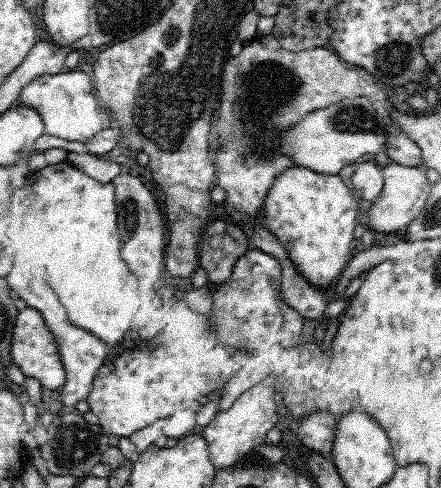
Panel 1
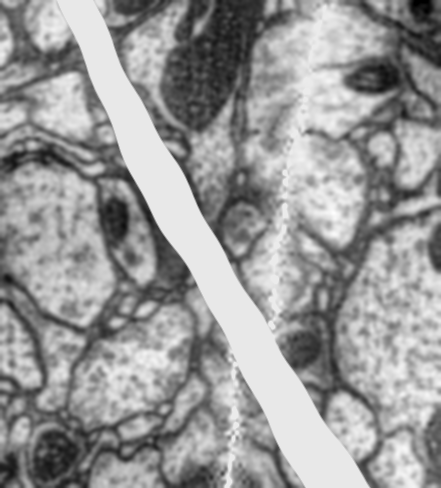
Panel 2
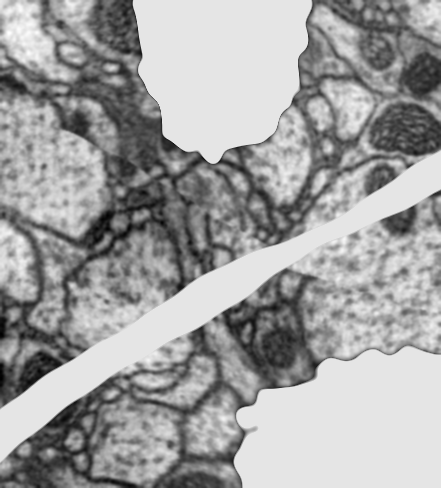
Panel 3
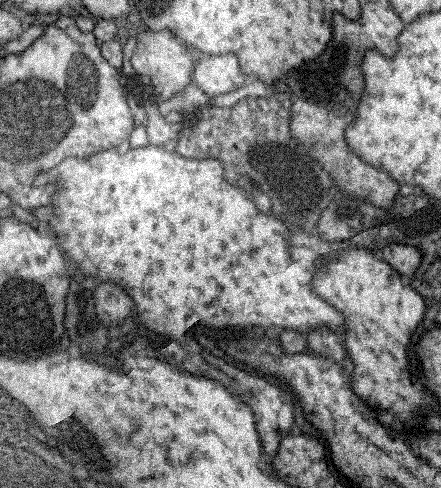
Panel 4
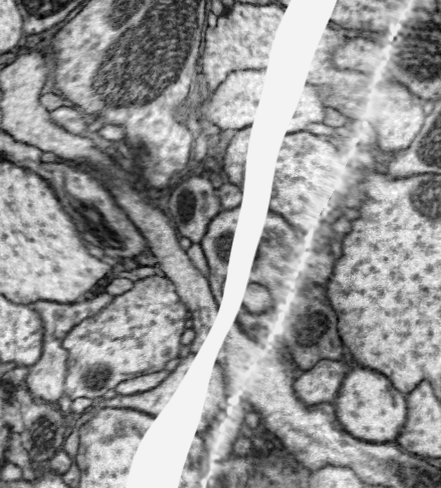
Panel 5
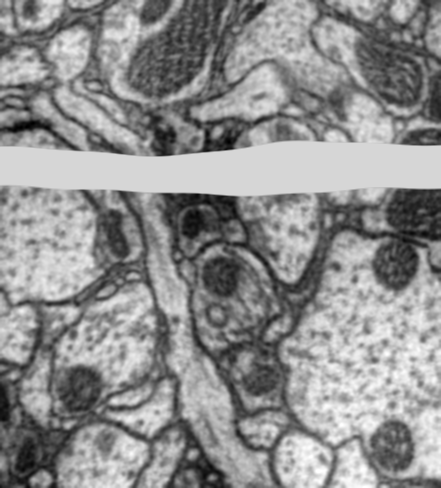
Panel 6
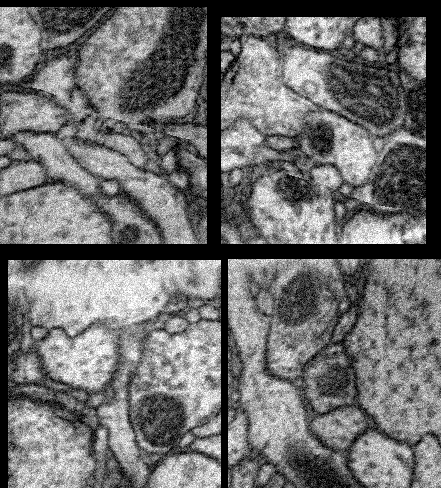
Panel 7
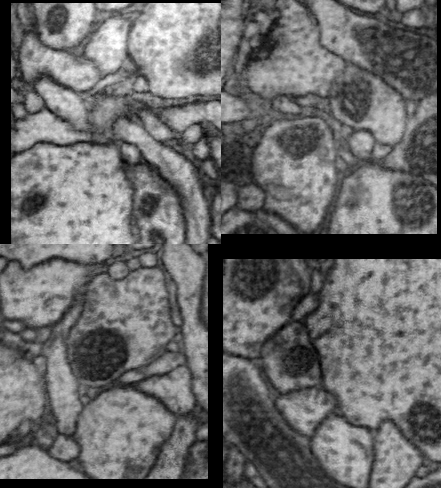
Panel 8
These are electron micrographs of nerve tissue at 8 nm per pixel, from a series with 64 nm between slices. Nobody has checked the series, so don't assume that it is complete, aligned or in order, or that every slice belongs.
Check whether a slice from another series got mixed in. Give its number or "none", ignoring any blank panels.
4

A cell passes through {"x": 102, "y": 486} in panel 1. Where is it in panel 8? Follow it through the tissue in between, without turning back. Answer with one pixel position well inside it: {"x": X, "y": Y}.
{"x": 65, "y": 449}

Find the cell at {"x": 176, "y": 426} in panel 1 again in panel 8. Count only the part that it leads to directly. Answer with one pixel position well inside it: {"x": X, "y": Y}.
{"x": 169, "y": 361}

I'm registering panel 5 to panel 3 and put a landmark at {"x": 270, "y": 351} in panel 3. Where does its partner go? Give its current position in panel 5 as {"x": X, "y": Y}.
{"x": 297, "y": 333}

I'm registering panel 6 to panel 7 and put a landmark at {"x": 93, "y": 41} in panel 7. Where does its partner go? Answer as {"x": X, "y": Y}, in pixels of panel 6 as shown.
{"x": 116, "y": 8}

